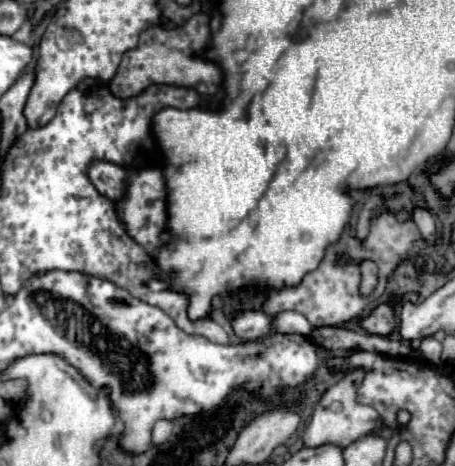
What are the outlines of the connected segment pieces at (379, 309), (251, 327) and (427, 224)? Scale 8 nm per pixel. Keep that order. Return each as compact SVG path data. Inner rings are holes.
M386 300L380 306L376 306L368 316L360 318L358 324L368 332L376 336L390 336L396 332L396 320L394 320L394 300Z
M238 312L234 318L234 332L244 342L256 342L258 338L264 338L272 330L272 318L264 312Z
M414 210L414 222L420 228L422 236L426 236L426 240L430 244L434 244L436 240L436 220L428 210Z

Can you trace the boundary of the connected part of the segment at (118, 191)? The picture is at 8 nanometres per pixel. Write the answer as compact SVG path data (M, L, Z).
M92 160L88 166L88 178L102 196L110 200L122 198L126 180L126 170L122 166L106 160Z

